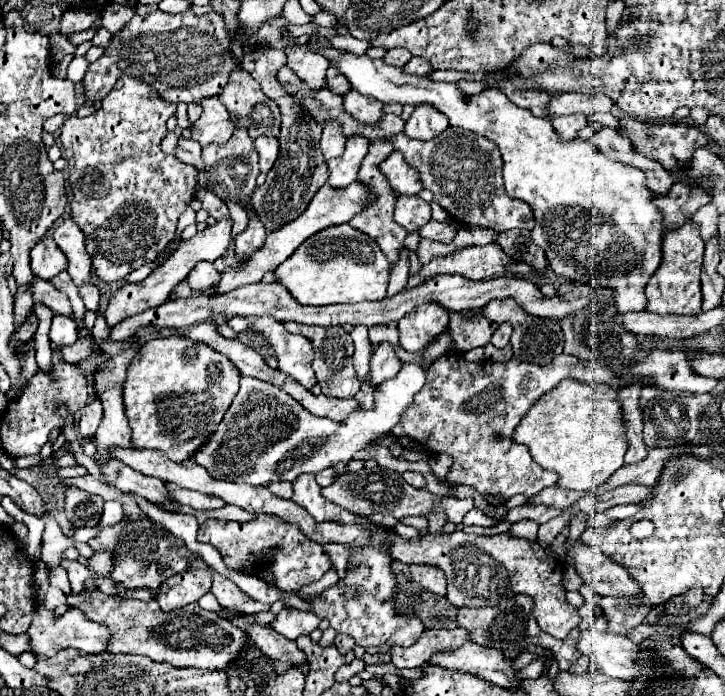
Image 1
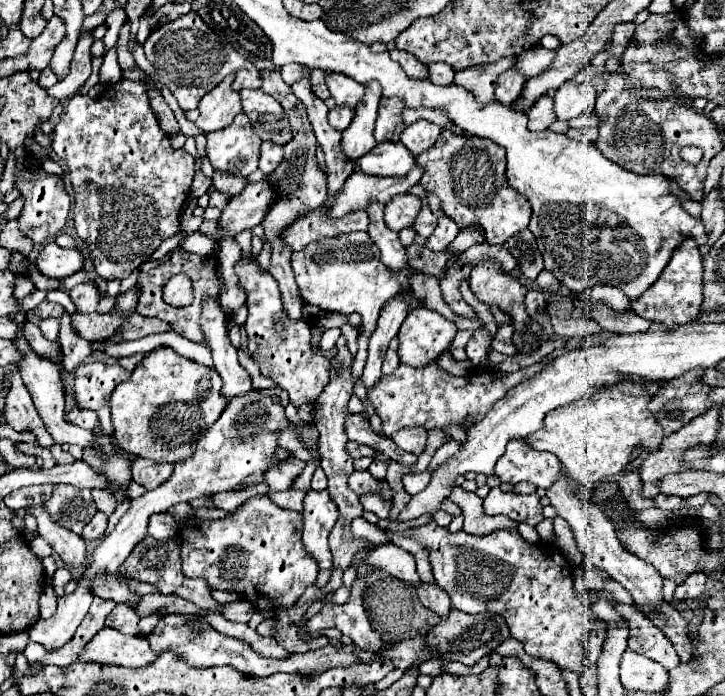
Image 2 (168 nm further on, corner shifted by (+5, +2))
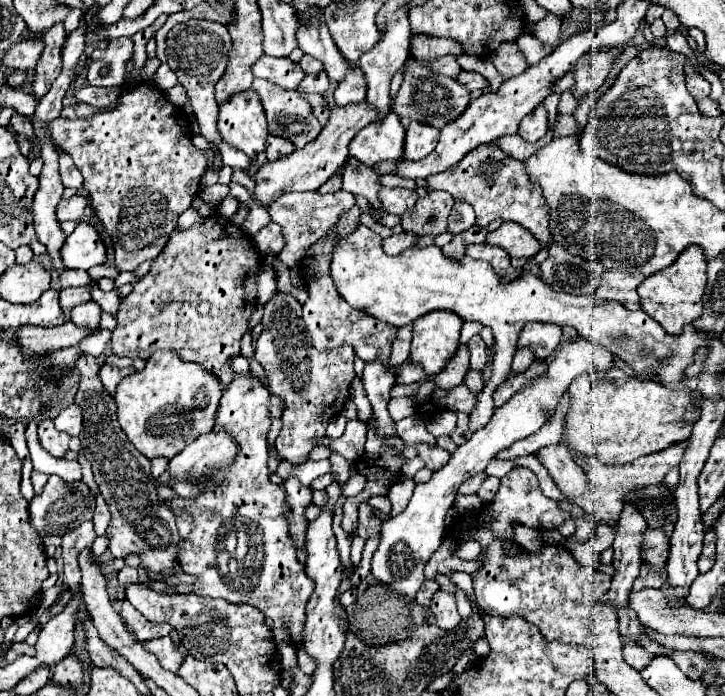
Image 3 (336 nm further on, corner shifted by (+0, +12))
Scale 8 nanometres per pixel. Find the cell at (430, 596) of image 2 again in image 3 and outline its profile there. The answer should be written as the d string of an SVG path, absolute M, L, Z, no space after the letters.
M437 590L433 594L433 600L431 600L431 610L437 618L437 626L439 628L455 628L461 620L459 612L457 612L457 606L455 606L455 598L449 594L449 592L443 592L443 590Z

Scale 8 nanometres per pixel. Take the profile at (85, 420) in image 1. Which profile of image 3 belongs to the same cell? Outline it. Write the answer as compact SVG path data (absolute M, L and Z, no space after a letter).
M77 404L63 408L55 418L55 428L67 432L69 436L77 436L81 432L81 424L83 424L83 412Z

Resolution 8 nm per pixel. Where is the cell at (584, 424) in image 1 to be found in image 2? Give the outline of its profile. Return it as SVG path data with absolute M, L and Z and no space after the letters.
M624 384L598 390L588 400L572 402L548 412L544 428L532 434L532 438L526 438L526 444L556 454L564 472L582 488L604 482L604 478L616 476L628 468L636 446L648 454L660 450L664 430L648 410L648 402L650 394L644 384Z

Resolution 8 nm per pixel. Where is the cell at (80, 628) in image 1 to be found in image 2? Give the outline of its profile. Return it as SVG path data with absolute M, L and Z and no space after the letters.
M104 626L84 648L80 662L106 662L116 666L140 668L148 666L158 658L150 650L150 644L138 636L126 636L118 630Z

